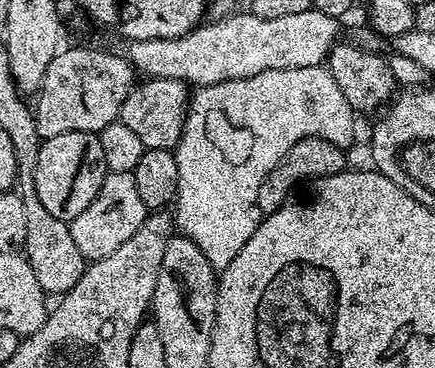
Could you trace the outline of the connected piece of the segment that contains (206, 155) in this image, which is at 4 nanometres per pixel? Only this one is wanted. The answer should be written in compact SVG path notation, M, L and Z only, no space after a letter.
M327 67L298 70L266 70L250 78L227 80L197 87L191 93L184 133L175 146L178 162L178 190L174 201L174 224L183 235L192 239L206 254L213 268L223 270L238 258L238 250L250 242L258 230L262 213L258 206L258 189L262 182L282 162L282 158L302 138L317 136L334 142L345 150L351 149L356 136L352 121L354 109L346 102L346 94L338 90L338 82Z

